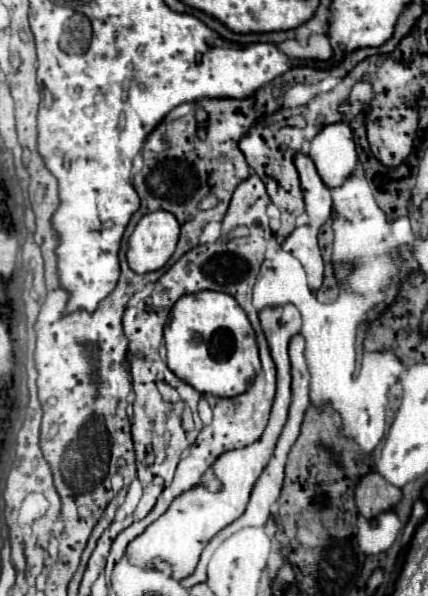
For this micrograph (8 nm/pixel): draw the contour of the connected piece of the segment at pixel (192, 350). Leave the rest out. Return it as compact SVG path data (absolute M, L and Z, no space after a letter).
M200 291L180 297L164 329L164 345L172 373L206 395L236 397L252 385L260 371L254 329L238 301L222 291Z

